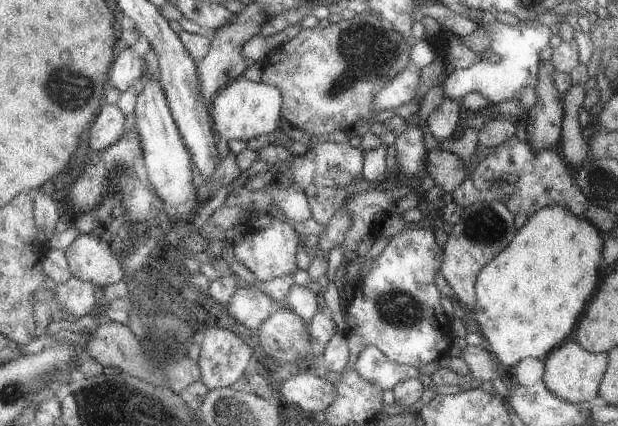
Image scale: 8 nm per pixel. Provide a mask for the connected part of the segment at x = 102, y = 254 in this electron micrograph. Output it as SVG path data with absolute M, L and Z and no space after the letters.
M79 234L63 251L71 276L90 283L94 288L106 287L121 280L120 262L109 246L90 234Z

